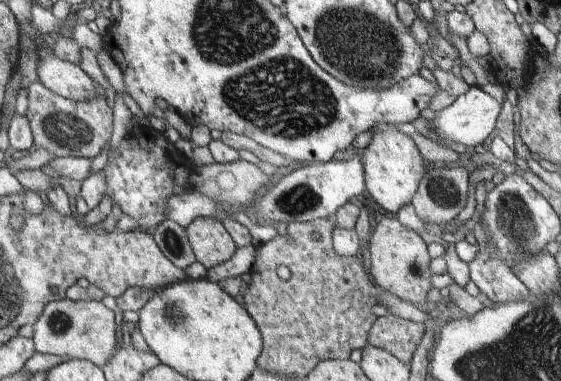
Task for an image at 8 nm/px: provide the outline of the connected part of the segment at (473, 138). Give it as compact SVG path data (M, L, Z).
M478 90L460 95L450 106L438 112L433 120L435 131L442 138L440 143L461 143L471 150L480 149L483 141L493 132L501 107L493 96L480 93Z

